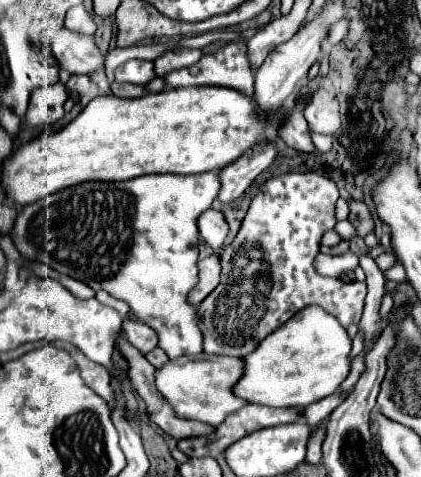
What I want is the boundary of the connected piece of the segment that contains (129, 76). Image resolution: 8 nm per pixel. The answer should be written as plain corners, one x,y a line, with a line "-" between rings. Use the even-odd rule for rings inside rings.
127,61
125,65
121,65
115,71
115,79
119,83
135,83
135,85
145,85
151,79
155,79
155,71
153,71
153,61

